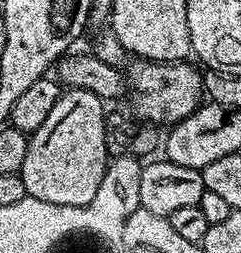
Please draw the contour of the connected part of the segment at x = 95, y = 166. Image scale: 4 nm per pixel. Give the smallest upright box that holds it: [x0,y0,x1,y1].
[21,89,109,208]

